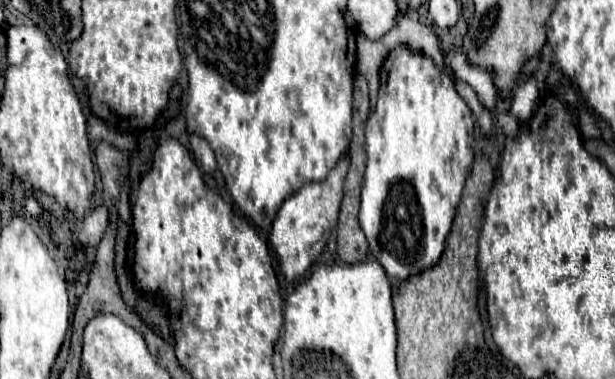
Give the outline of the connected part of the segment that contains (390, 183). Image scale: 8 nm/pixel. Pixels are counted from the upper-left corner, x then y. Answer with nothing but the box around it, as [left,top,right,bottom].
[360,46,474,278]

